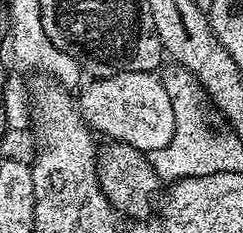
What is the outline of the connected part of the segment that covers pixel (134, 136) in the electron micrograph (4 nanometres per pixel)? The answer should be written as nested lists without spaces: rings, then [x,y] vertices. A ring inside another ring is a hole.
[[[133,71],[112,77],[97,77],[88,82],[83,94],[78,94],[77,104],[80,115],[96,134],[104,133],[104,138],[129,143],[129,147],[137,147],[148,155],[173,139],[173,103],[169,99],[169,91],[165,91],[162,76]]]

